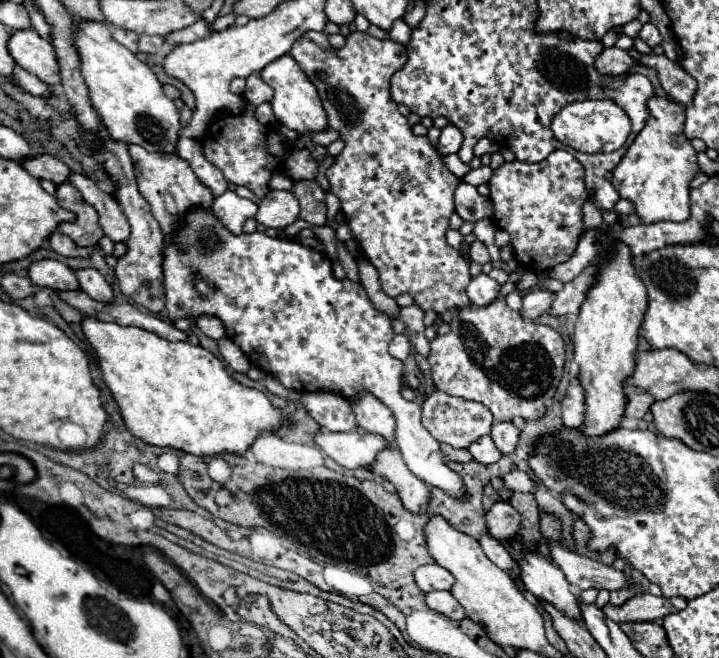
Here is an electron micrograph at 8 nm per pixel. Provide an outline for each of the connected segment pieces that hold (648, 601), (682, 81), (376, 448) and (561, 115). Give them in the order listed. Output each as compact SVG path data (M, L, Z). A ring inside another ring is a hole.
M636 594L628 598L622 606L612 606L606 604L602 610L610 620L622 624L622 622L638 622L638 620L660 620L662 616L668 616L670 612L680 612L686 608L686 598L674 596L674 598L664 598L664 596L654 596L654 594Z
M630 48L626 50L630 54L630 58L634 58L638 64L646 64L658 70L658 78L662 88L666 90L668 98L672 98L674 102L688 106L694 98L696 92L696 80L676 62L668 60L664 54L662 56L654 56L654 54L640 54L638 50Z
M316 432L314 442L332 458L336 460L340 466L344 468L368 468L370 460L374 460L374 456L390 446L386 444L386 440L382 440L382 436L370 436L370 432Z
M580 100L564 106L552 120L554 136L565 144L586 154L609 153L618 150L632 130L630 118L614 100Z

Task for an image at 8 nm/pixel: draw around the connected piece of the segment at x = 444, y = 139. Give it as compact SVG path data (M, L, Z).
M448 124L446 128L442 128L438 142L438 150L442 154L456 154L460 150L460 144L462 144L462 132L456 126Z

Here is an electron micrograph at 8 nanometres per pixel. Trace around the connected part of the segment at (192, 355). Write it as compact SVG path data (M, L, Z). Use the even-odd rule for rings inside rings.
M84 316L80 326L98 356L102 380L112 392L126 428L148 444L174 448L196 456L214 456L220 452L242 454L250 448L260 432L274 432L274 428L282 424L282 416L278 416L278 410L260 390L246 388L232 380L222 362L202 346L170 342L148 330L136 326L118 326L116 322L100 322L92 316Z

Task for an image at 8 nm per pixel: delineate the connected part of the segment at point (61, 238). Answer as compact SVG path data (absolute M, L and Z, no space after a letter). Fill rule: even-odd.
M54 230L54 232L50 234L48 244L50 244L52 250L56 250L56 252L62 254L62 256L88 256L88 254L90 254L88 248L82 248L82 246L74 244L68 236L60 234L58 230Z

